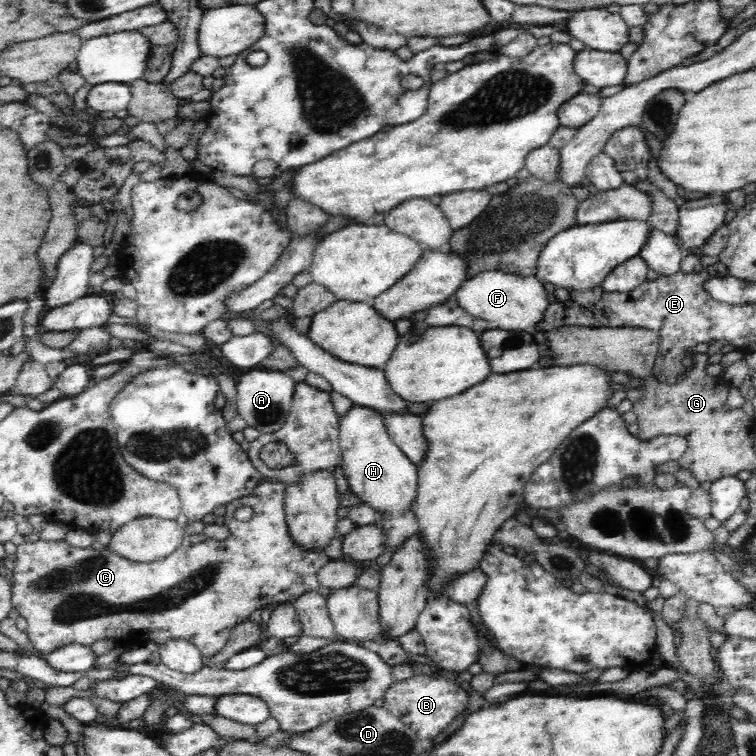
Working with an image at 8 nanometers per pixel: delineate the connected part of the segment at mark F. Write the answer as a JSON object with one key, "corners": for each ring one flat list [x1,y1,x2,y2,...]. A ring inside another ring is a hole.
{"corners":[[484,269,462,283,453,296,458,306,468,315,488,321,492,328,504,331,510,328,512,330,530,328,535,331,550,304,544,284,535,276,519,276,517,273,506,273,502,269]]}

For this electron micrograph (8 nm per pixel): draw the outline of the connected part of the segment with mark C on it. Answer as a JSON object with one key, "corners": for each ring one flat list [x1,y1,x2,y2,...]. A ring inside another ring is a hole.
{"corners":[[280,481,258,484,251,494,226,505,224,526,229,532,226,538,218,541,206,537,203,532,188,534,182,545,163,560,127,560,110,548,98,551,92,547,76,548,65,540,38,540,18,545,11,601,20,617,28,622,25,632,34,650,49,653,66,645,90,646,96,640,119,640,128,635,131,643,152,641,160,645,166,640,187,640,195,644,207,660,227,643,234,626,249,620,255,610,317,591,317,572,331,558,321,548,300,546,290,537,285,518,285,491,286,484],[245,506,254,509,254,515,248,522,240,522,234,518,234,512]]}

